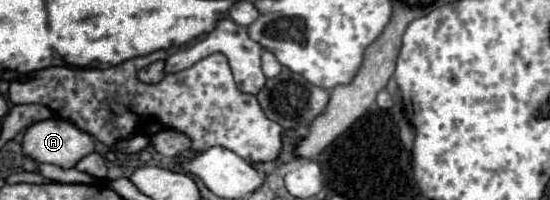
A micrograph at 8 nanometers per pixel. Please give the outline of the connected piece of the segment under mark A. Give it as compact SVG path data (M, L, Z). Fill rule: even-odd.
M52 117L26 129L22 149L38 163L74 167L78 159L94 151L94 137L64 119Z

